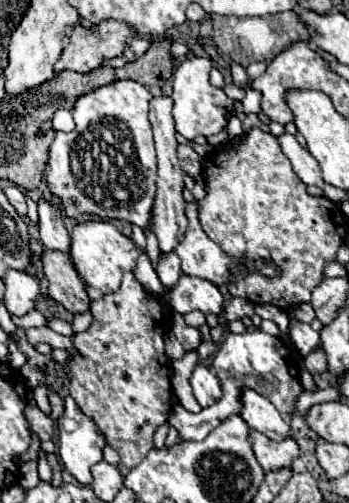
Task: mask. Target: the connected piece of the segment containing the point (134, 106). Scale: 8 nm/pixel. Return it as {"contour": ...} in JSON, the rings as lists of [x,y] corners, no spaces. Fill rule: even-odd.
{"contour":[[[130,79],[114,81],[110,85],[98,87],[96,91],[82,95],[74,105],[74,123],[76,129],[70,133],[58,131],[48,157],[48,187],[54,195],[62,199],[62,205],[70,217],[78,217],[82,213],[96,215],[100,219],[124,219],[134,225],[146,229],[152,213],[154,199],[154,179],[156,179],[156,153],[152,127],[148,121],[148,101],[150,91]]]}

